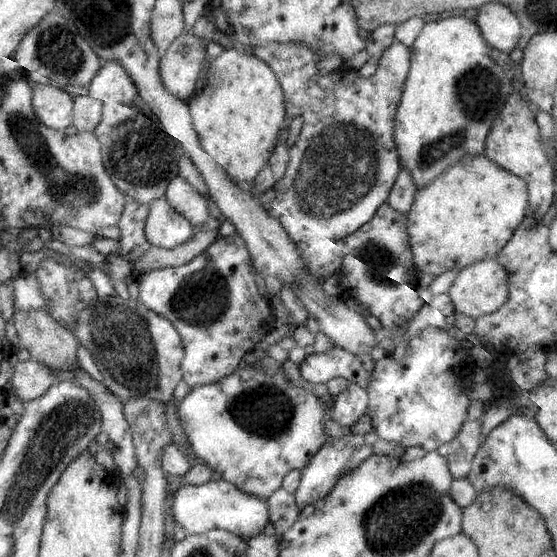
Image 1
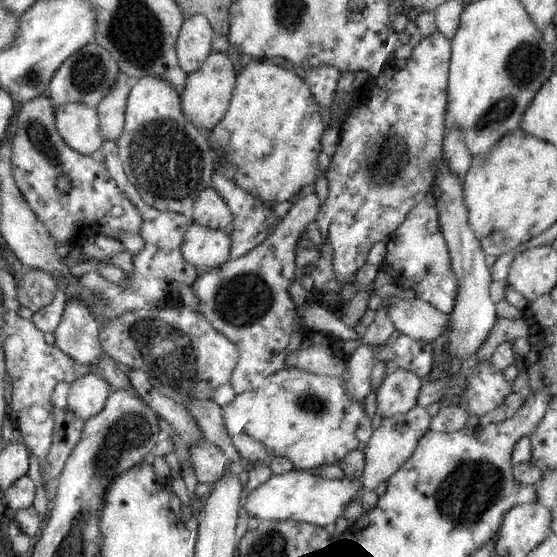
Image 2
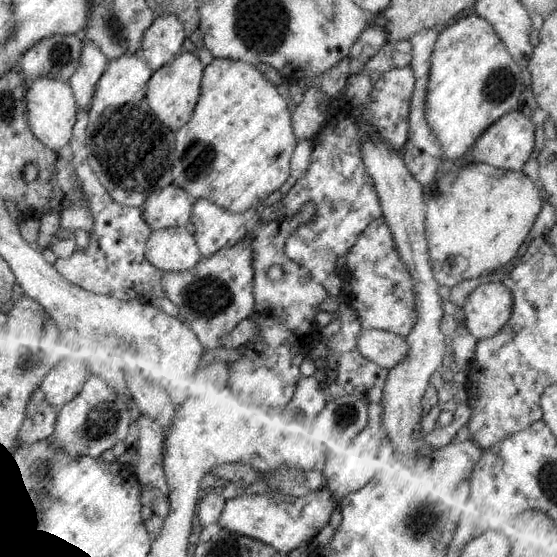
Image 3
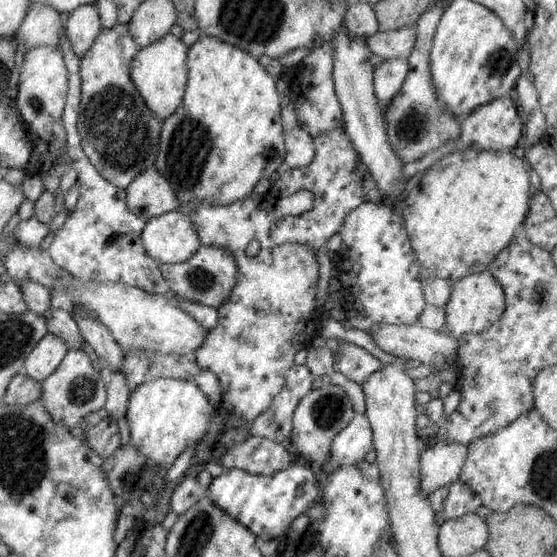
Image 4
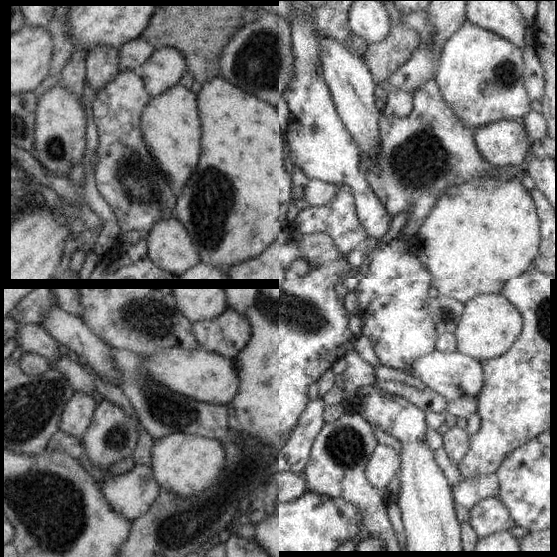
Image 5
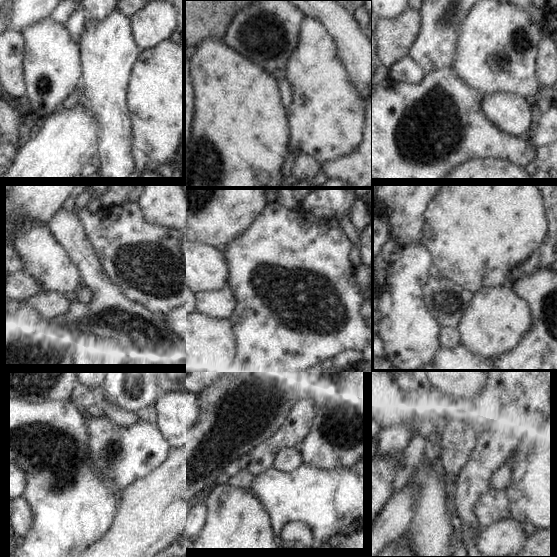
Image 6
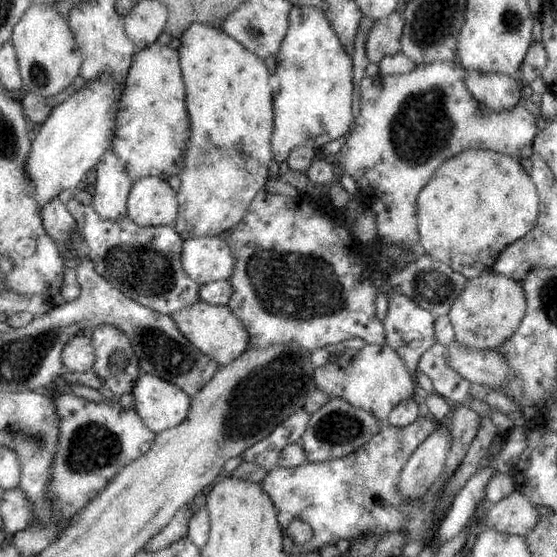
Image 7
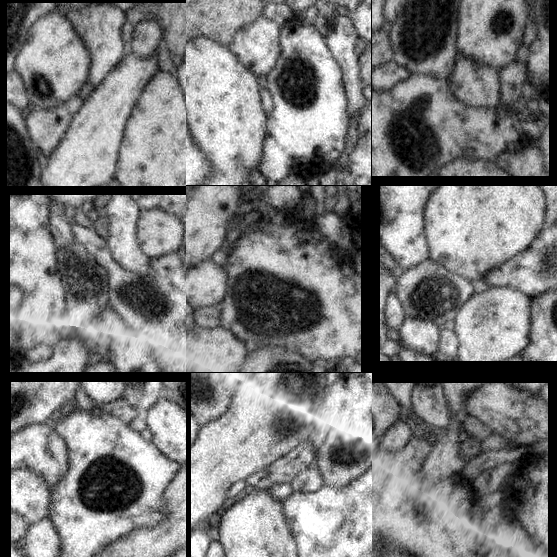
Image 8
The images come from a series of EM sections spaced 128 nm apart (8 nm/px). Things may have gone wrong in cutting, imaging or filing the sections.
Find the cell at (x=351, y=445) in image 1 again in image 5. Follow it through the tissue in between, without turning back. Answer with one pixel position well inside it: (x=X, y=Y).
(x=384, y=464)

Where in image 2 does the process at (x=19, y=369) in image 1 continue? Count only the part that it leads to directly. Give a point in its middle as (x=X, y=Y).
(x=89, y=394)

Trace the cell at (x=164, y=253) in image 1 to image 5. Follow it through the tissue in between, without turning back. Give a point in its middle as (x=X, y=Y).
(x=291, y=330)

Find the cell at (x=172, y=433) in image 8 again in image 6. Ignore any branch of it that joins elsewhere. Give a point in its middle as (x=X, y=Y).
(x=185, y=420)

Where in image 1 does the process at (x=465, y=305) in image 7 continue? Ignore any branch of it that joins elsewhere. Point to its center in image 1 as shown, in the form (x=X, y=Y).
(x=480, y=290)

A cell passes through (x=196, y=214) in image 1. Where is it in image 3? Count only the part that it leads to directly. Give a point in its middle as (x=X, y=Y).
(x=169, y=208)

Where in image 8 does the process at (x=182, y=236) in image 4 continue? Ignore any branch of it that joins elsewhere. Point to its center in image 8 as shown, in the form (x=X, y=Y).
(x=205, y=285)

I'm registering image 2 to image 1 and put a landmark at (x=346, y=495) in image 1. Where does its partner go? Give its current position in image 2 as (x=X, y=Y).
(x=409, y=475)

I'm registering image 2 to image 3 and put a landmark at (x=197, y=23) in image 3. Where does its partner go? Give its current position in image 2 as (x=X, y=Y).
(x=224, y=23)

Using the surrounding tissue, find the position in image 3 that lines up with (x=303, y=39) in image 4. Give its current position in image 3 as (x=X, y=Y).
(x=312, y=53)

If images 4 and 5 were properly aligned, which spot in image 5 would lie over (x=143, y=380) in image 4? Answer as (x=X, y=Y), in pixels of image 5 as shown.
(x=170, y=436)

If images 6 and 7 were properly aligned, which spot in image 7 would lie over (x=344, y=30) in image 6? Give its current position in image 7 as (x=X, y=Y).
(x=334, y=17)

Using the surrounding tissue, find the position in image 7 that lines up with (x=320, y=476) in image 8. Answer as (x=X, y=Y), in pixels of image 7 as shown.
(x=308, y=451)

